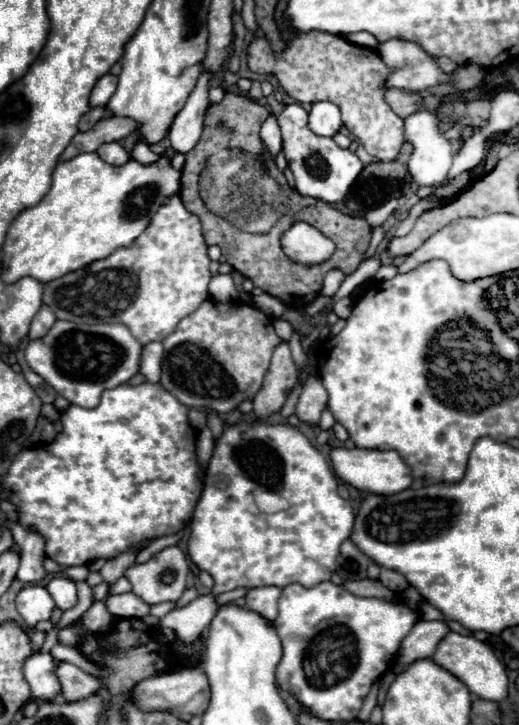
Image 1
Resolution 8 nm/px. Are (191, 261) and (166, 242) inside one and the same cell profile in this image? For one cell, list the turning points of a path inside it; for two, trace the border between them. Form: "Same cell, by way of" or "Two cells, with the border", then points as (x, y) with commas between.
Same cell, by way of (183, 242)

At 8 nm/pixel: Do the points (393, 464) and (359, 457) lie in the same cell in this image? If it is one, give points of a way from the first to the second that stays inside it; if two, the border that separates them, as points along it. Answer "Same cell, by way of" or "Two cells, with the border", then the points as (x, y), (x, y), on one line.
Same cell, by way of (388, 465)

